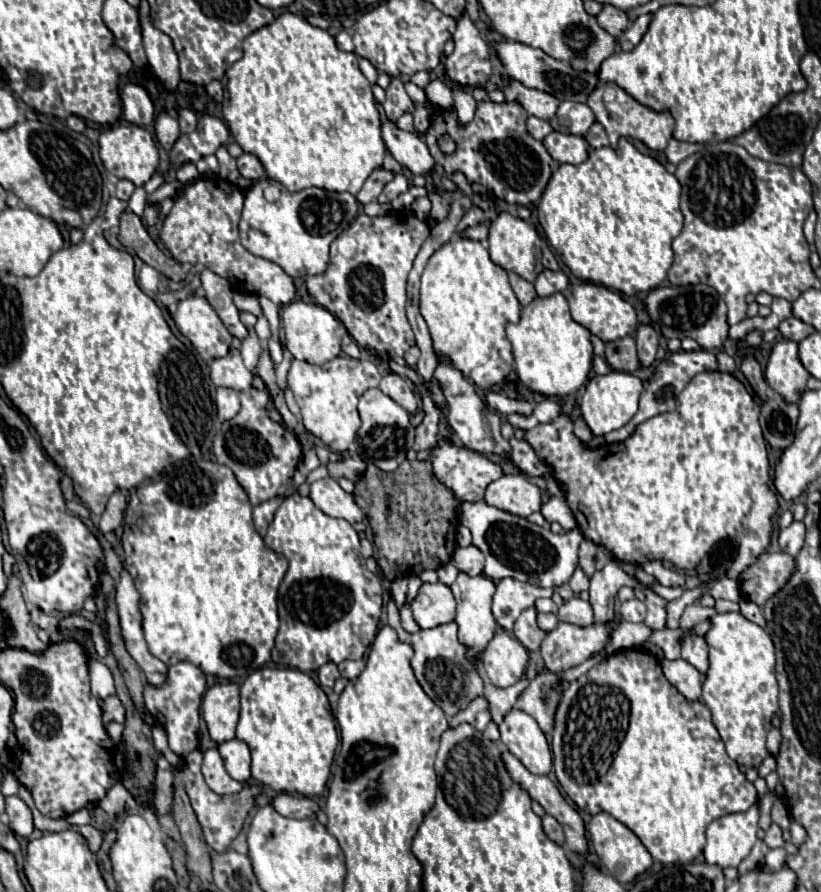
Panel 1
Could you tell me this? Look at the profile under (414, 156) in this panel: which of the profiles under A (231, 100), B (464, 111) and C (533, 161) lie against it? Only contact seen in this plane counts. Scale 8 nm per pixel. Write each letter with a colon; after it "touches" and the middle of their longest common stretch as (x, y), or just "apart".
A: touches (381, 137)
B: apart
C: touches (430, 153)

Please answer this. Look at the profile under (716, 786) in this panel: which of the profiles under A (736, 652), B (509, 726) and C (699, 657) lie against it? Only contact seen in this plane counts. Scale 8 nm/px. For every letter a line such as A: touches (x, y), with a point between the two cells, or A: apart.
A: touches (719, 733)
B: touches (551, 752)
C: apart

